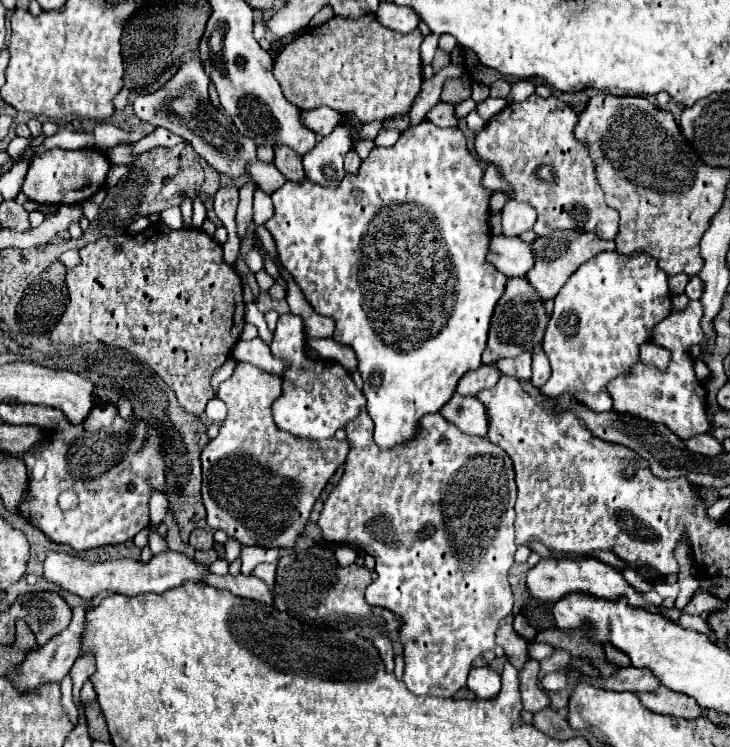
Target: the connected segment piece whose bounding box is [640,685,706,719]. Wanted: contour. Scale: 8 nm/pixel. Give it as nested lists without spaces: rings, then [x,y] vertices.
[[[660,685],[652,693],[640,693],[640,701],[646,707],[650,707],[652,711],[672,715],[672,717],[694,719],[694,717],[702,717],[706,711],[704,707],[698,707],[698,703],[694,703],[692,697],[680,695],[680,693],[664,687],[664,685]]]

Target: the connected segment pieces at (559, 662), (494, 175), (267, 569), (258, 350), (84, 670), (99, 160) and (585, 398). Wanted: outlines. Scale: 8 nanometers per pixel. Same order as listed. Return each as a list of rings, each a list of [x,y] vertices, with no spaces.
[[[554,649],[554,653],[540,662],[540,672],[538,673],[538,683],[540,685],[542,677],[549,672],[554,671],[566,671],[564,665],[568,663],[570,655],[564,651],[564,649]]]
[[[488,165],[486,169],[486,175],[484,175],[484,181],[482,181],[484,187],[490,187],[492,191],[510,191],[510,183],[504,183],[502,175],[500,175],[500,169],[496,165]]]
[[[262,563],[262,565],[258,565],[256,569],[254,569],[254,573],[252,575],[258,575],[260,579],[264,579],[266,581],[266,585],[270,587],[270,591],[274,589],[274,581],[276,581],[276,565],[272,565],[272,563]]]
[[[260,337],[254,339],[254,341],[240,341],[234,347],[234,357],[240,359],[240,361],[254,363],[258,369],[264,369],[264,371],[270,371],[270,373],[276,373],[276,375],[282,375],[288,367],[282,359],[276,359],[272,355],[270,347]]]
[[[92,651],[82,653],[82,655],[76,659],[76,663],[74,663],[72,671],[70,671],[72,681],[74,681],[74,699],[78,699],[78,697],[80,697],[78,693],[80,693],[82,685],[84,685],[84,681],[86,681],[88,677],[92,677],[92,673],[94,673],[94,671],[96,671],[94,653],[92,653]]]
[[[96,147],[76,149],[76,151],[50,149],[32,159],[26,179],[24,179],[22,193],[30,201],[36,201],[36,203],[58,203],[58,205],[80,203],[80,201],[90,199],[104,187],[108,171],[110,171],[110,161]]]
[[[608,393],[604,395],[574,395],[576,403],[584,403],[590,411],[610,411],[612,409],[612,399],[608,397]]]

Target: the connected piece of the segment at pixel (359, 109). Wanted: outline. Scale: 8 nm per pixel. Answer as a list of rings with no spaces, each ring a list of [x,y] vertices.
[[[374,15],[360,19],[332,17],[328,23],[292,39],[274,59],[274,75],[286,99],[298,109],[332,107],[352,111],[362,123],[408,113],[422,87],[422,33],[396,33],[382,27]]]

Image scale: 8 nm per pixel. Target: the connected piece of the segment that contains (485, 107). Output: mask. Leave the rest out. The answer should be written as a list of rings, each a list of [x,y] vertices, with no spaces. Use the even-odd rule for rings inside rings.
[[[488,97],[488,99],[484,99],[482,103],[478,103],[478,113],[480,113],[480,117],[484,119],[484,121],[488,121],[492,115],[496,115],[496,113],[500,113],[504,107],[506,107],[506,99],[502,99],[502,97]]]

